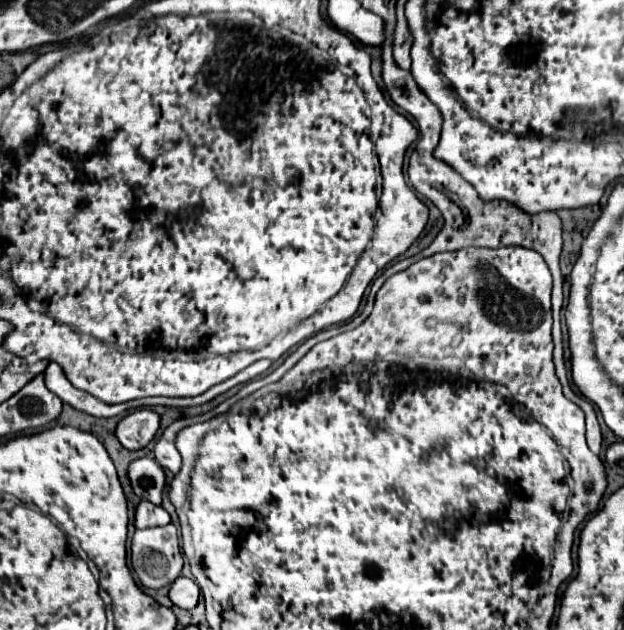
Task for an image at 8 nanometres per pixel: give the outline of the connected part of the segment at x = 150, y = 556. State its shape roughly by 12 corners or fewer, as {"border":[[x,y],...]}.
{"border":[[170,523],[136,531],[132,567],[144,587],[170,585],[182,571]]}

